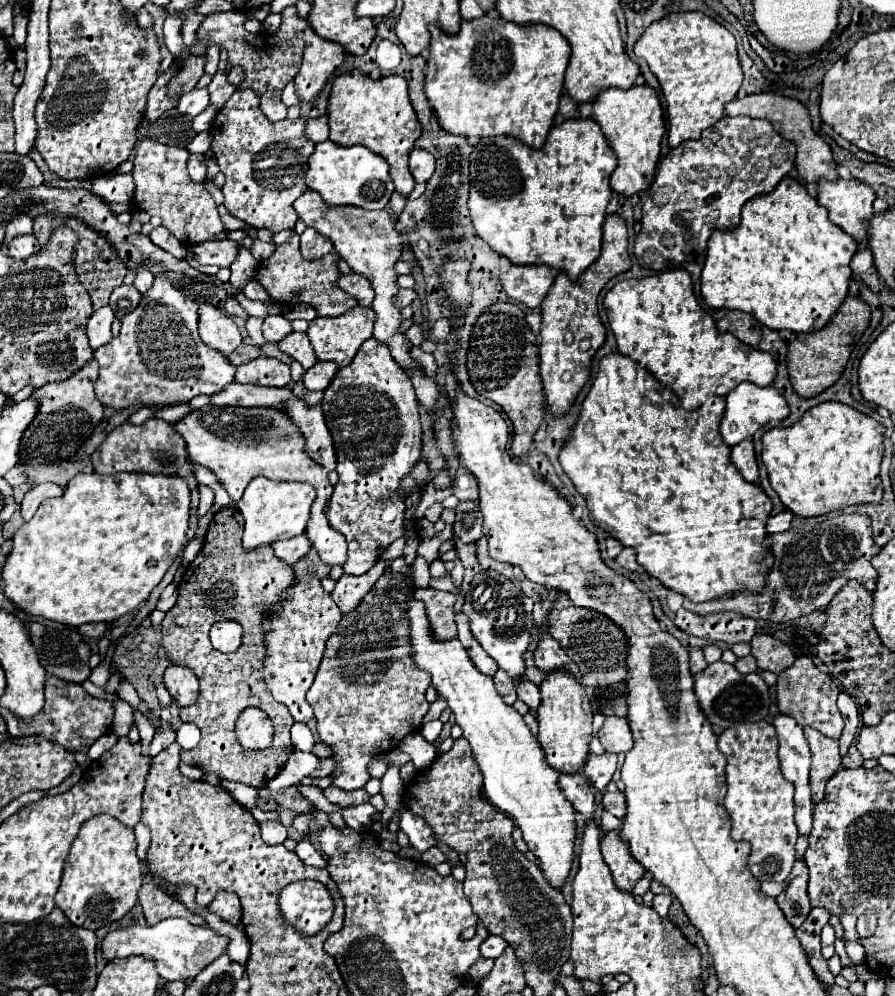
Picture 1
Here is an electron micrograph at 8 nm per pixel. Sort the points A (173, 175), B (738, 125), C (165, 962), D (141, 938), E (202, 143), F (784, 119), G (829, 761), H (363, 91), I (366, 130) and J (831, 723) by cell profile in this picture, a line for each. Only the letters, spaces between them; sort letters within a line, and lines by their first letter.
A
B
C D
E
F
G
H I
J

